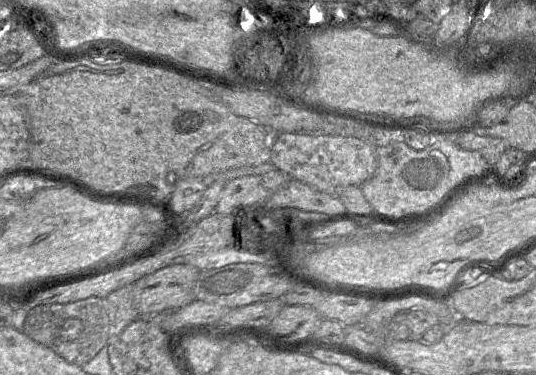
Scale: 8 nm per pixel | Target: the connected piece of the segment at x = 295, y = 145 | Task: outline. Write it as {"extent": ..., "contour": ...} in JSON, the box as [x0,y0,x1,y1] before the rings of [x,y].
{"extent":[269,132,377,194],"contour":[[[280,132],[269,150],[269,162],[275,169],[286,172],[291,179],[304,182],[327,194],[335,194],[338,187],[361,186],[374,175],[377,168],[377,147],[355,137]]]}

